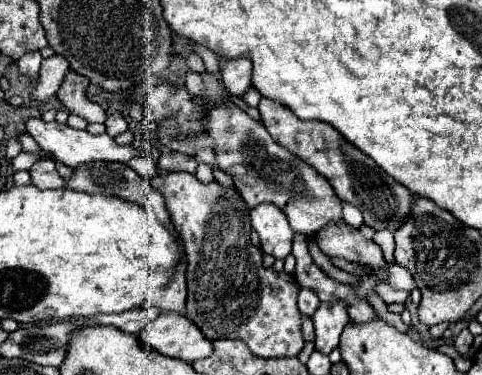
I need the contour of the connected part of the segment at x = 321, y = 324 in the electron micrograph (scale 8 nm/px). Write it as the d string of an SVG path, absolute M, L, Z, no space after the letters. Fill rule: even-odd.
M343 301L321 303L319 311L313 315L315 349L329 355L339 345L339 335L347 323L347 305Z

